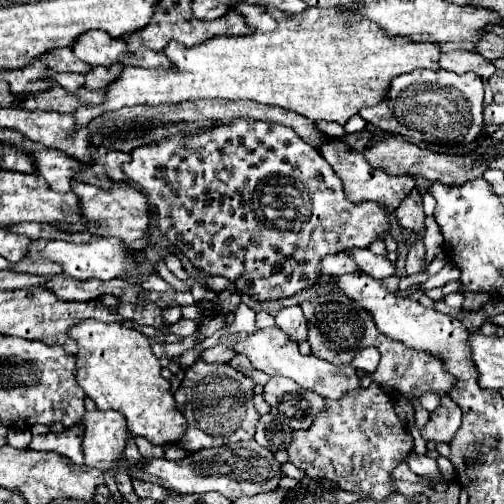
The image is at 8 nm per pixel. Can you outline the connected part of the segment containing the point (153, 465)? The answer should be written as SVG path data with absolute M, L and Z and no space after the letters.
M256 440L200 450L196 454L186 456L180 462L170 462L166 458L160 458L160 460L154 458L154 460L148 460L146 466L140 466L140 468L128 466L128 472L132 478L142 478L142 480L160 484L168 490L180 492L180 494L220 492L228 500L238 500L240 496L256 496L262 492L272 492L278 488L278 482L284 476L282 466L274 458L274 454L268 448L260 446Z

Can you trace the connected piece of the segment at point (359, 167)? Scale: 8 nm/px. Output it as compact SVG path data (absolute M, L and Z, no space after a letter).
M340 142L324 144L324 148L320 148L320 154L332 166L332 170L336 172L336 176L342 180L344 190L346 190L346 194L348 194L348 198L352 202L372 200L372 202L378 202L378 204L386 204L386 208L390 212L394 212L400 206L400 202L408 196L408 192L412 192L416 188L416 178L412 178L412 176L388 176L386 172L374 170L364 160L364 154L362 152L350 152Z

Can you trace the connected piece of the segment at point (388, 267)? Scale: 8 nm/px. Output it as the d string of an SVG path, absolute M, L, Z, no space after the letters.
M348 248L346 250L352 260L356 262L358 270L362 270L364 274L376 278L376 280L382 280L382 278L388 278L388 276L394 276L394 264L386 260L386 256L376 256L372 254L368 248Z

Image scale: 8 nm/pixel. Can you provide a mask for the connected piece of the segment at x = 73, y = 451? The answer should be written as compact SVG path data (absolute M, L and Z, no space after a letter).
M76 424L72 428L66 428L60 434L46 434L46 436L34 436L30 442L32 450L52 450L62 456L66 456L74 464L84 464L82 456L82 426Z

